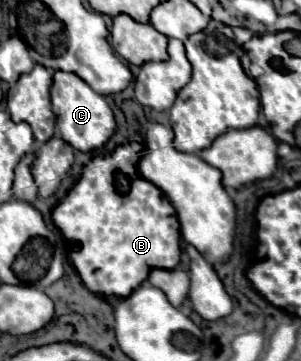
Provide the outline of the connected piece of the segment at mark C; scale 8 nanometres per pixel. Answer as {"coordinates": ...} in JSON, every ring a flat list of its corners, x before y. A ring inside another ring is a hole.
{"coordinates":[[54,72,54,82,50,88,52,98,52,110,56,114,56,126,60,130,60,136,72,144,80,152,90,152,106,144,106,140,112,136,116,122,110,106,106,104,104,96,94,92,84,80,80,80,74,72]]}

